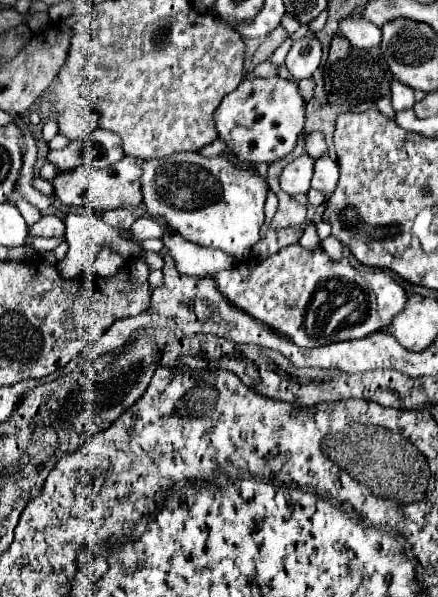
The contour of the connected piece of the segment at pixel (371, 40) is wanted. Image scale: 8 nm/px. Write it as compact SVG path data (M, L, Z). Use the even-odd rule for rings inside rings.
M344 18L340 20L340 32L350 40L354 48L376 48L380 46L380 28L370 24L366 18Z

